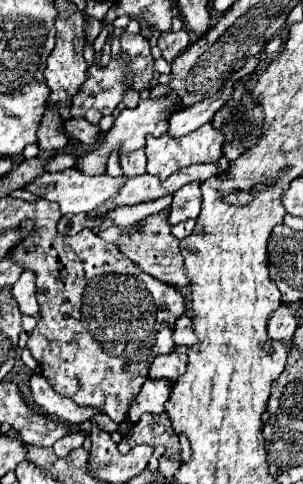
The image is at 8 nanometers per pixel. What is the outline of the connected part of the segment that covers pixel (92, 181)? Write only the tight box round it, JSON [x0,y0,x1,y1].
[25,168,127,214]

